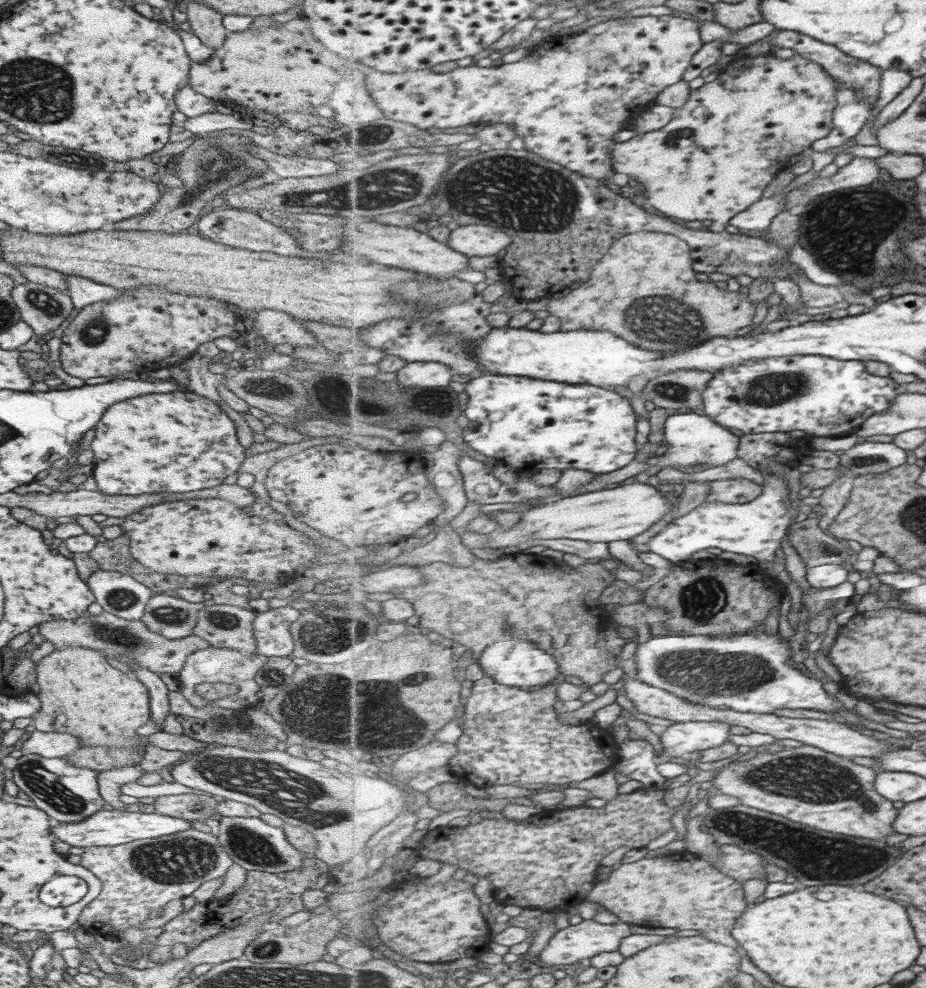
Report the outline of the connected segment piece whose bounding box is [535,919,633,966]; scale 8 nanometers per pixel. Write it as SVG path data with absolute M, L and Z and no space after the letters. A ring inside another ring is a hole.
M592 919L582 920L580 923L575 925L569 925L564 929L561 929L557 932L549 941L547 948L543 950L541 956L535 959L541 965L554 965L554 964L573 964L573 962L582 962L585 963L587 958L591 958L591 956L597 956L597 954L601 954L602 952L615 952L620 950L621 943L624 938L633 935L633 926L631 924L619 921L617 924L608 924L604 925L599 922L595 922Z

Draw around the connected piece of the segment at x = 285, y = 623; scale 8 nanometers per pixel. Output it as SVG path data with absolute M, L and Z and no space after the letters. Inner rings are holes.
M288 604L256 613L252 628L253 637L256 638L255 652L266 657L290 654L293 640L288 628L300 613Z

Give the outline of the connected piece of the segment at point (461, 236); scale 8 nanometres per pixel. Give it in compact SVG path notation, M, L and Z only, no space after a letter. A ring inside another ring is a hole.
M460 226L450 234L448 244L467 257L496 256L511 244L511 236L493 226Z

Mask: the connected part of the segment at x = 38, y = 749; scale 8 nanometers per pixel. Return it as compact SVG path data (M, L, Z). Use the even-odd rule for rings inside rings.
M34 731L21 746L21 755L37 754L42 758L61 758L79 747L79 738L71 734Z

